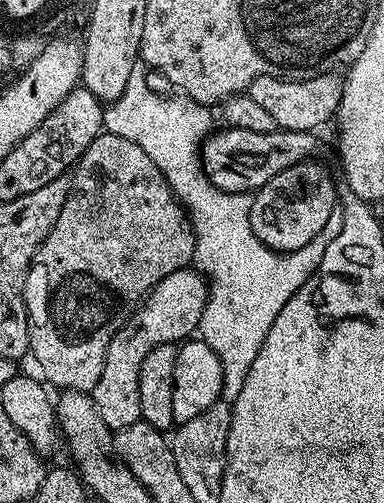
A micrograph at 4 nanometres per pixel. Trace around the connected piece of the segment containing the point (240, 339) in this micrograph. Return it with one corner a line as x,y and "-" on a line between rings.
137,67
133,75
129,75
129,84
121,95
121,99
110,102
103,110
103,128
113,135
121,135
137,143
153,163
165,175
167,186
172,193
179,198
180,205
187,210
187,216
191,219
191,226
195,232
195,250
191,256
194,268
207,278
209,292
205,311
201,315
197,333
203,342
213,351
217,351
217,359
221,359
221,375
223,386
221,387
221,399
227,405
234,405
237,395
241,395
241,387
245,387
245,375
249,375
249,367
253,367
253,359
257,359
257,351
261,351
261,343
265,343
265,335
269,335
269,327
273,327
273,319
281,315
281,307
289,303
293,295
309,280
317,271
321,259
325,255
325,247
337,239
337,235
343,233
342,211
336,207
325,222
325,227
292,253
279,253
270,249
257,235
253,235
253,223
251,222
250,192
226,193
219,190
206,176
201,160
201,146
205,138
212,132
212,110
206,105
201,105
182,95
175,97
158,97
151,90
149,82
143,78
144,70

